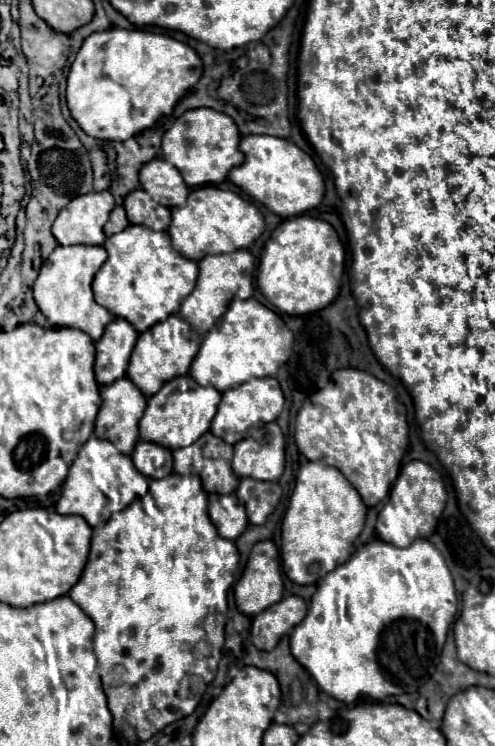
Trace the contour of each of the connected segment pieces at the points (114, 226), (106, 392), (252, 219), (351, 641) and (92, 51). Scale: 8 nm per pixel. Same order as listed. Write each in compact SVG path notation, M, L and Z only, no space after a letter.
M115 207L115 209L111 211L111 215L109 215L109 221L107 221L107 225L105 225L103 231L105 231L107 237L111 237L111 235L123 231L127 225L129 225L129 221L127 221L127 217L125 217L125 209L123 209L123 207Z
M121 377L111 385L103 385L101 399L103 399L103 403L101 403L101 409L99 409L99 415L95 421L95 435L99 439L111 441L123 455L131 455L133 447L139 439L139 419L145 411L147 399L141 395L137 385L129 377Z
M213 185L193 189L189 193L187 205L173 207L171 217L173 219L167 233L171 235L173 247L179 255L193 261L201 261L207 255L247 249L263 233L263 215L251 201L245 201L241 195Z
M377 539L377 541L371 541L365 547L361 547L355 555L351 555L351 559L347 563L339 565L329 575L325 575L323 581L319 581L319 587L317 587L315 595L311 597L309 613L293 629L291 639L289 639L289 647L291 647L293 657L311 673L311 677L317 681L317 685L329 697L335 697L335 699L339 699L343 703L357 703L357 701L363 701L363 699L379 701L383 697L401 695L405 691L407 693L413 693L413 691L417 691L421 687L423 677L429 679L435 673L435 667L439 663L439 655L441 655L441 649L443 649L443 643L445 643L449 625L453 623L455 615L457 615L457 593L455 593L455 587L453 587L453 577L451 577L447 565L445 565L445 559L443 559L441 551L437 551L437 547L433 547L427 539L417 539L409 547L399 549L399 547L391 545L391 543L385 543L385 541L379 541Z
M107 29L107 31L103 31L103 33L93 33L93 35L89 35L89 37L83 41L83 45L81 45L81 49L79 49L79 53L77 53L77 59L75 59L75 63L71 65L71 71L69 71L69 79L67 79L67 105L69 105L71 117L79 123L79 127L81 127L87 135L97 137L97 139L105 139L105 141L125 141L125 139L129 139L129 137L141 133L143 129L153 127L153 123L155 123L159 117L171 115L175 103L183 97L183 93L185 93L187 89L191 89L191 87L197 83L199 77L201 77L201 59L199 59L199 55L197 55L189 45L185 45L185 43L181 43L181 41L175 41L173 37L167 37L167 35L157 35L157 33L147 33L147 31Z

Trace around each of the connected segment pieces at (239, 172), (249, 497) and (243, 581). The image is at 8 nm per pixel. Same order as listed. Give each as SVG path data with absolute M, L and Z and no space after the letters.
M247 135L241 139L239 149L245 153L245 163L233 167L229 179L269 211L285 219L315 209L321 203L325 193L323 175L319 173L315 161L293 141L269 135Z
M241 479L239 487L237 487L237 497L241 499L241 503L245 503L249 521L253 525L261 525L265 523L267 515L277 507L279 499L281 499L281 487L279 483L269 483L269 481L257 481L257 479Z
M259 541L253 545L247 567L241 579L236 581L233 590L239 611L249 617L281 601L281 563L279 551L273 541Z

